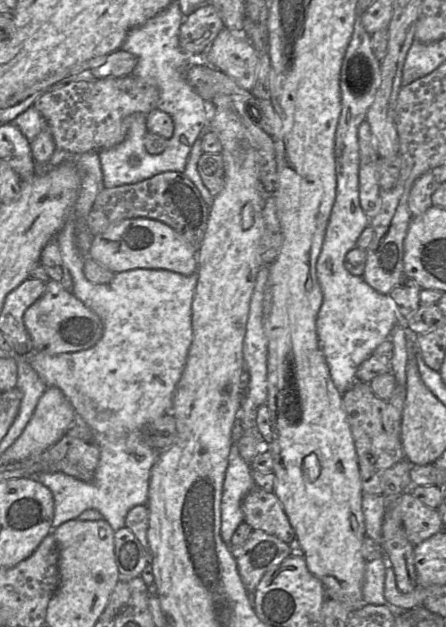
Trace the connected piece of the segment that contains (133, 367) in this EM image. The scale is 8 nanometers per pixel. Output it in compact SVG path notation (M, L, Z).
M56 147L48 166L54 168L63 163L72 164L80 171L81 183L76 200L56 238L63 262L73 279L72 293L100 317L104 331L100 340L85 350L58 355L33 351L29 355L18 356L25 357L47 387L56 387L63 392L76 415L91 429L92 442L99 449L99 461L91 483L61 472L44 472L35 478L53 495L52 530L69 520L76 520L85 510L94 509L117 531L125 527L125 518L131 508L148 503L151 470L161 451L148 445L144 428L151 421L170 413L172 409L175 389L185 368L193 340L192 302L198 276L197 271L191 275L182 275L166 269L136 268L115 273L108 284L95 284L87 280L83 272L86 256L83 256L78 248L76 233L79 225L86 225L87 216L97 195L105 188L103 173L97 151L71 153Z

